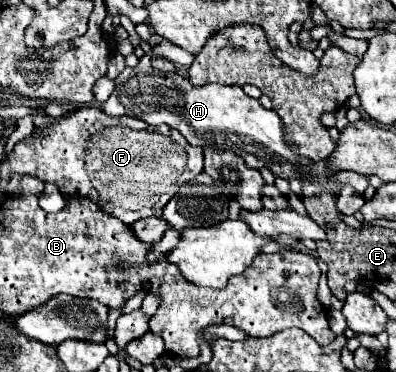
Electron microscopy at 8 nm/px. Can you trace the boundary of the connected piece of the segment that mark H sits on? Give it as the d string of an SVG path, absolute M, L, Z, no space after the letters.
M143 55L137 67L127 67L117 75L115 89L101 107L109 115L137 117L149 125L165 123L177 129L191 145L233 151L243 157L249 167L269 167L275 177L287 181L297 179L313 185L339 185L335 183L335 171L327 165L327 159L311 161L297 155L295 145L285 137L281 117L273 109L265 109L257 99L245 95L241 87L219 83L195 87L179 73L163 73L153 69L149 55Z

